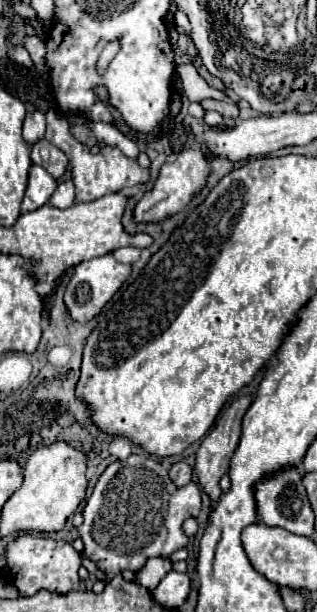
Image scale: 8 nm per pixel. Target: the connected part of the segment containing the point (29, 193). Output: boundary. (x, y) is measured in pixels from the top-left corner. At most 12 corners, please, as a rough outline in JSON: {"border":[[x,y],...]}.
{"border":[[40,165],[28,173],[22,213],[46,205],[58,181]]}

